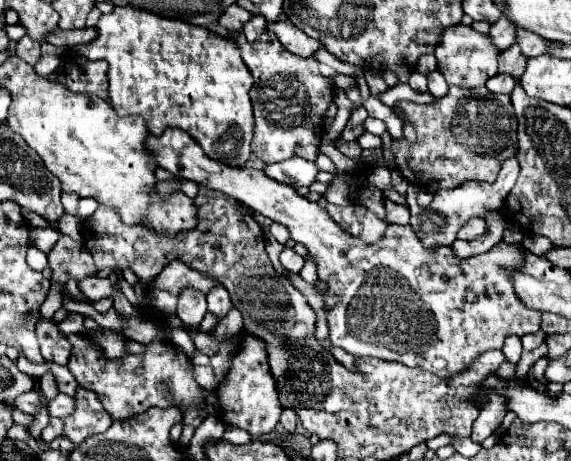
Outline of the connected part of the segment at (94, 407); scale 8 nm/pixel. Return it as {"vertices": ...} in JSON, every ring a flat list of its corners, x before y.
{"vertices":[[79,386,74,399,76,399,74,413,62,419,64,421,62,437,66,437,72,445,80,445,86,437,106,431,112,425,112,421,104,407,100,405,96,393]]}

